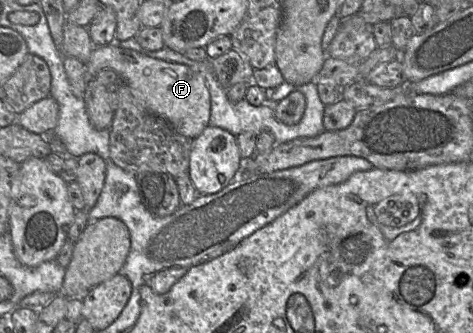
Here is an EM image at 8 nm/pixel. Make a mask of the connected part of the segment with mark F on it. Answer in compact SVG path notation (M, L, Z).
M117 43L99 46L94 49L86 64L88 79L105 69L114 70L128 85L136 100L149 112L164 118L179 134L195 139L209 126L211 97L205 78L190 66L156 59L135 50L120 47Z

